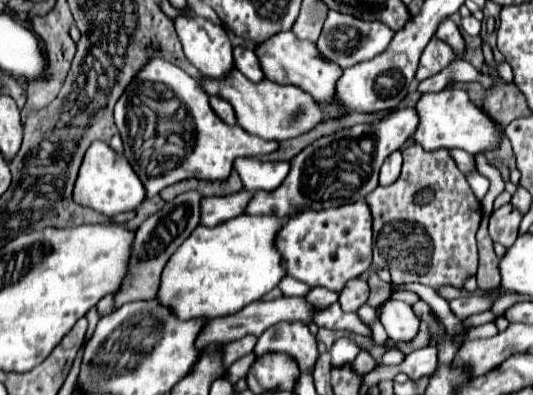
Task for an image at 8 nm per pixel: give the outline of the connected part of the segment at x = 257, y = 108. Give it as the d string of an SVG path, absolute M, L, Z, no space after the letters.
M234 71L230 77L222 81L206 79L202 81L202 87L208 95L220 93L226 101L230 101L230 105L236 109L236 119L242 129L268 141L286 141L292 137L300 137L324 121L324 113L318 111L318 103L314 103L310 95L306 95L302 89L294 85L280 85L270 79L250 83L250 79L246 79L240 71Z

